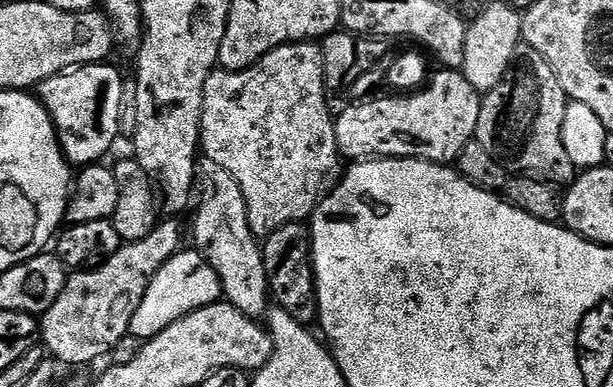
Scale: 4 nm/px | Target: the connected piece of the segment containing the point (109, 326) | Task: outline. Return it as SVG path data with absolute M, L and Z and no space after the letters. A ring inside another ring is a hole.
M173 217L159 221L155 231L147 235L145 240L122 244L119 251L99 269L75 271L66 278L62 294L39 319L42 344L55 361L63 365L85 365L103 356L106 358L112 354L115 344L128 336L130 319L142 302L151 279L159 272L163 263L169 261L182 248L181 225L177 221L180 220Z

